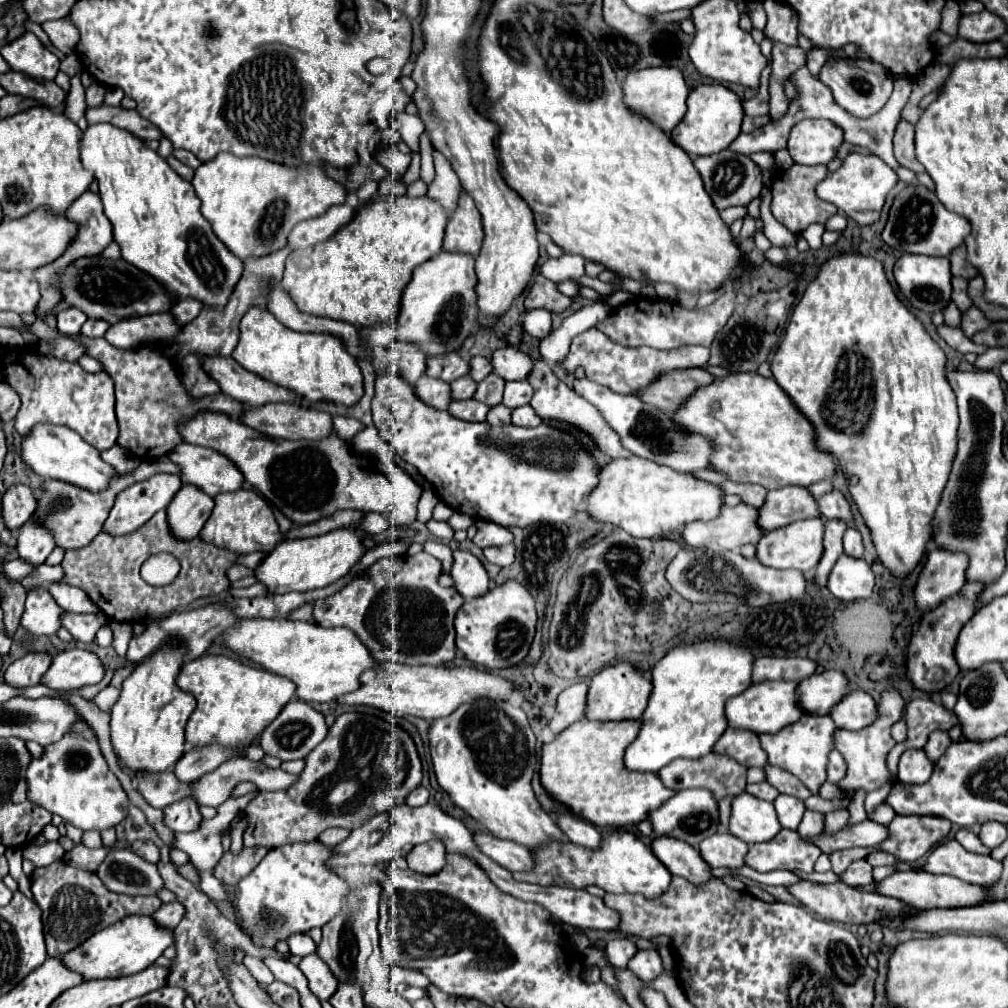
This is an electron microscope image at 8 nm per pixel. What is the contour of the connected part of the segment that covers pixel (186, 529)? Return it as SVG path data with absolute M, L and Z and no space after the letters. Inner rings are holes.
M181 486L167 506L171 532L181 540L195 538L211 516L213 504L213 498L207 498L203 490L195 490L195 486Z

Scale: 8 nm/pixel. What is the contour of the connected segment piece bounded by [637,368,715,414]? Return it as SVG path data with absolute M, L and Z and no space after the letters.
M705 368L673 370L645 390L639 390L637 396L641 396L647 404L671 414L681 408L687 398L695 394L695 390L699 390L701 386L709 386L713 380L713 374L709 374Z

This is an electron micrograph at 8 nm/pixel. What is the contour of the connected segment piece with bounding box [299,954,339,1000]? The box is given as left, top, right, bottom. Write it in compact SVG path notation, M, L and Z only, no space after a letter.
M317 954L305 956L299 964L299 970L307 976L309 990L319 1000L329 1000L335 994L339 982L335 982L335 976L331 974L331 970L327 970L327 964Z

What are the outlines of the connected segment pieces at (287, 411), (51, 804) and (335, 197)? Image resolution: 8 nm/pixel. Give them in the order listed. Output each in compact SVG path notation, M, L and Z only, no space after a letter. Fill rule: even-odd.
M245 404L241 422L269 438L283 440L319 440L333 434L331 414L295 404L267 404L261 408Z
M77 724L71 734L63 736L57 744L47 746L41 760L33 758L29 770L29 800L43 806L51 814L59 814L81 830L105 830L117 826L127 818L129 798L121 788L117 776L109 770L95 738L93 730L85 724Z
M227 152L201 164L191 184L201 198L203 216L211 222L213 232L241 260L283 248L295 224L343 204L348 194L321 166L283 166L281 162L239 158Z

